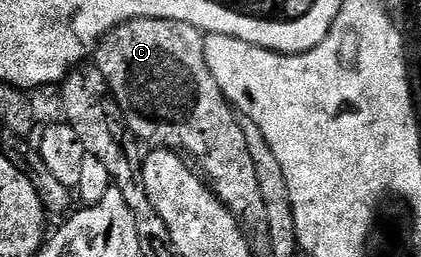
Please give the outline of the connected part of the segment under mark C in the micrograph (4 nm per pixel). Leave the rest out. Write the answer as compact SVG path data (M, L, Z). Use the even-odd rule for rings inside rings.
M133 19L106 36L93 59L99 62L96 63L97 69L105 81L109 81L109 89L115 94L115 100L123 110L123 119L135 139L140 144L151 143L152 148L166 148L182 153L188 160L195 159L194 166L205 176L216 198L235 215L245 232L255 234L263 241L268 238L268 233L261 181L257 181L257 169L253 157L249 157L249 144L239 124L240 116L209 69L204 38L204 32L185 21Z

